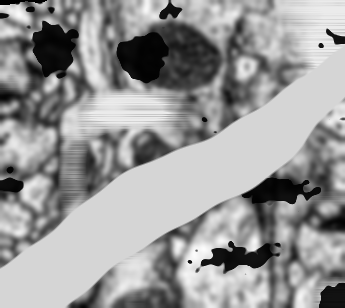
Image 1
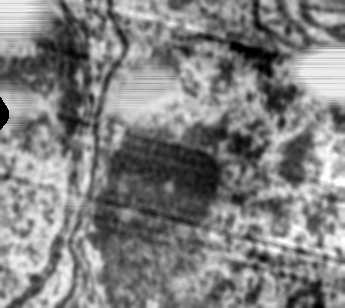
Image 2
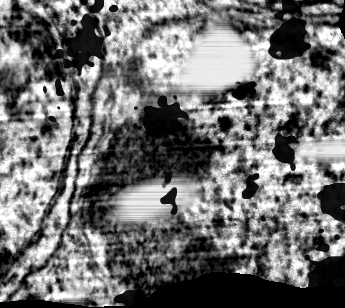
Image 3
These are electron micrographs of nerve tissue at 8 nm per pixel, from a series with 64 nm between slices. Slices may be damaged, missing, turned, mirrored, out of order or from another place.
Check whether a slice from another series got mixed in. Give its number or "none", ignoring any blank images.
1

